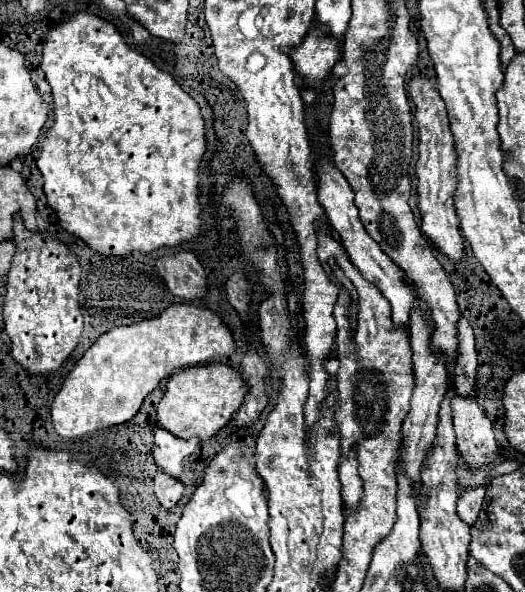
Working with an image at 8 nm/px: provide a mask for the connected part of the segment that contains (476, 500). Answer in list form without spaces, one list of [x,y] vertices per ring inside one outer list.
[[[481,482],[477,488],[465,490],[461,494],[461,498],[457,500],[457,514],[470,527],[479,516],[479,510],[481,510],[481,504],[485,498],[485,486],[487,486],[487,482]]]

